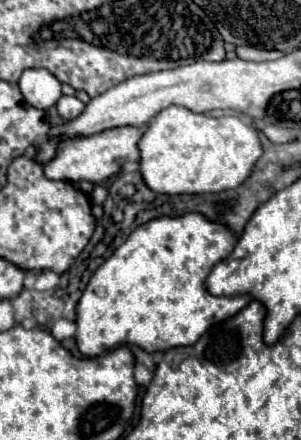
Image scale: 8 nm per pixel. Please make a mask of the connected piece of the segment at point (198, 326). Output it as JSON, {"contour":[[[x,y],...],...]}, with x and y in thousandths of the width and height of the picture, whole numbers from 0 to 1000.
{"contour":[[[631,489],[631,493],[525,493],[512,502],[492,502],[485,511],[465,511],[445,530],[432,530],[432,539],[312,616],[312,625],[299,630],[259,693],[252,693],[252,761],[246,761],[246,775],[252,775],[252,789],[259,798],[279,807],[279,811],[319,811],[319,807],[339,807],[346,798],[359,793],[379,793],[385,784],[458,784],[465,793],[478,793],[485,802],[518,802],[518,798],[551,798],[551,793],[571,793],[571,789],[625,789],[625,784],[645,784],[711,734],[738,734],[764,720],[777,720],[791,707],[804,707],[824,689],[831,689],[831,675],[824,670],[797,670],[797,675],[711,675],[698,670],[684,657],[678,657],[678,639],[684,630],[698,625],[704,607],[731,593],[744,593],[757,580],[764,580],[764,566],[777,566],[777,530],[764,530],[744,511],[711,511],[704,502],[684,502],[678,493],[664,489]]]}

